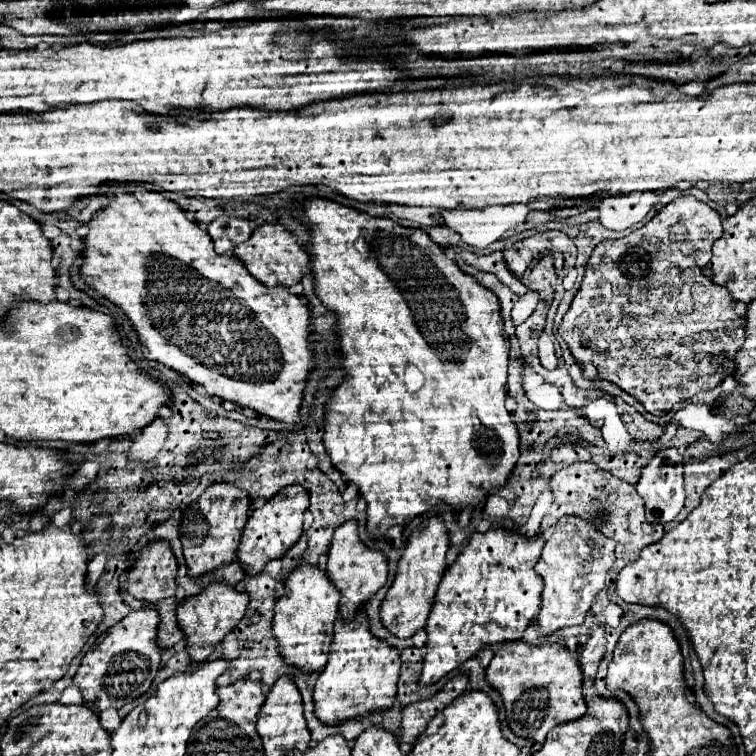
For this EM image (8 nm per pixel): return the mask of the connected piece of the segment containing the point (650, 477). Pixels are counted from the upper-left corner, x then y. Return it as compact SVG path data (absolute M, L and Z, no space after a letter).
M674 446L658 450L652 456L650 464L644 466L640 482L636 484L636 490L644 498L648 522L652 522L652 524L666 524L666 522L670 522L670 520L674 520L678 516L678 512L682 510L684 500L686 500L682 474L684 474L684 458L678 454L678 450Z

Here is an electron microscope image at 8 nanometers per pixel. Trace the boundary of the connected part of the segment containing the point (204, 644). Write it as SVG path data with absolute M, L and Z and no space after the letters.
M212 580L204 590L202 594L196 594L196 596L190 596L190 598L184 598L180 604L178 604L178 622L180 622L180 628L184 630L186 634L186 640L188 640L188 654L194 662L202 662L206 660L216 644L244 618L244 612L246 612L246 606L248 606L248 594L246 592L238 592L232 584L224 582L224 580Z

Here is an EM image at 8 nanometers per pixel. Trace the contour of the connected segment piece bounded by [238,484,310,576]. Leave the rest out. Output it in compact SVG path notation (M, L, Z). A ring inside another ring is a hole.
M286 486L278 494L274 494L262 508L252 510L242 540L238 546L238 562L242 564L242 570L250 576L262 572L264 564L272 558L280 558L288 552L288 548L300 538L302 534L302 512L308 508L308 492L304 486Z

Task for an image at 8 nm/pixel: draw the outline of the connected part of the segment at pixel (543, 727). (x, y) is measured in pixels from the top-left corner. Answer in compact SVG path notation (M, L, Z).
M524 640L498 644L486 668L486 680L502 694L510 728L528 740L546 738L554 726L576 720L586 712L578 654L558 642L544 646L532 646Z

